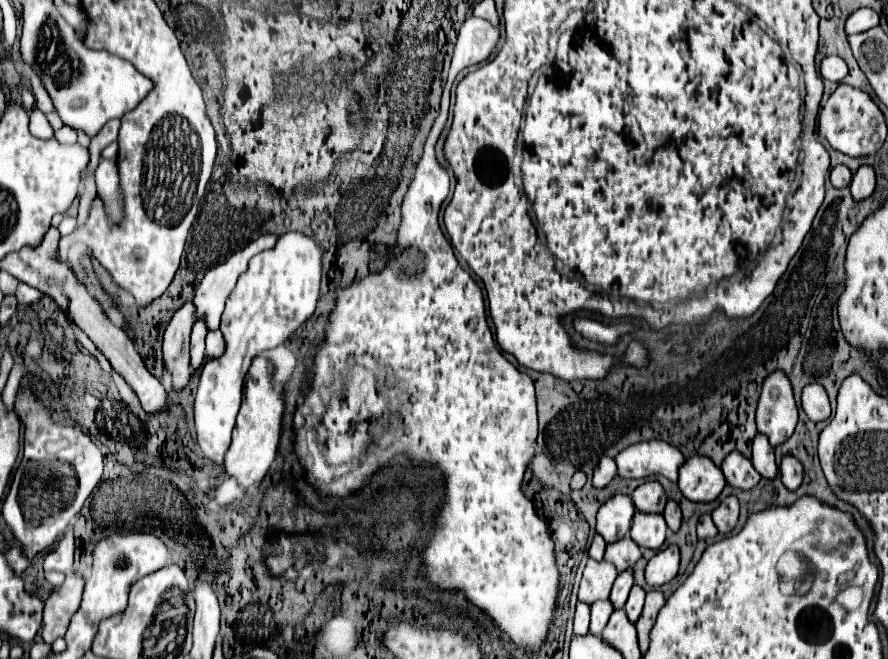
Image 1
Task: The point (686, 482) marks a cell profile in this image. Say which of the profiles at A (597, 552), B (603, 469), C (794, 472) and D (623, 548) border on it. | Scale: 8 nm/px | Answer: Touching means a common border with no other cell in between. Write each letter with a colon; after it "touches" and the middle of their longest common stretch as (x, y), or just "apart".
A: apart
B: apart
C: apart
D: apart

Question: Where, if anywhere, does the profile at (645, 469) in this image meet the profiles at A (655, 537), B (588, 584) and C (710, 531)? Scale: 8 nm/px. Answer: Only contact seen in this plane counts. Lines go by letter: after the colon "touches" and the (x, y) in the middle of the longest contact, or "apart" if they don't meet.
A: apart
B: apart
C: apart

